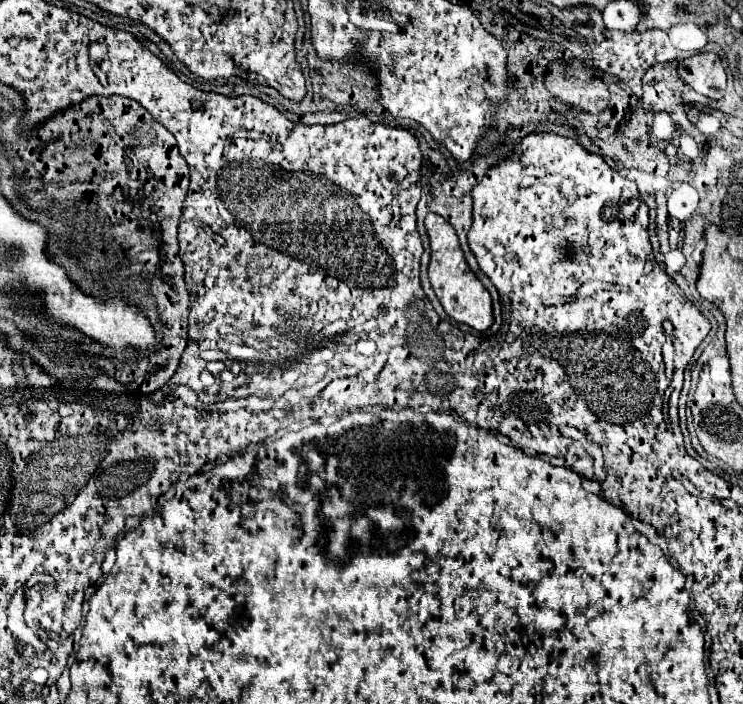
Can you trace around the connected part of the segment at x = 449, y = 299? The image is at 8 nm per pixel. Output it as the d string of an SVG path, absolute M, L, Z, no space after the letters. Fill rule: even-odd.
M428 213L426 229L430 235L430 247L432 247L432 257L430 257L430 267L428 267L430 283L432 283L434 293L438 295L444 311L458 323L464 323L476 331L486 331L494 323L492 299L490 299L490 293L486 291L486 287L478 281L478 277L468 267L454 227L438 213Z

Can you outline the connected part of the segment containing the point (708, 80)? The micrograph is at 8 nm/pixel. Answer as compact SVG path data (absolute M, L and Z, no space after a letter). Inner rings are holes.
M696 53L678 63L680 79L694 91L720 99L726 89L726 71L716 53Z

